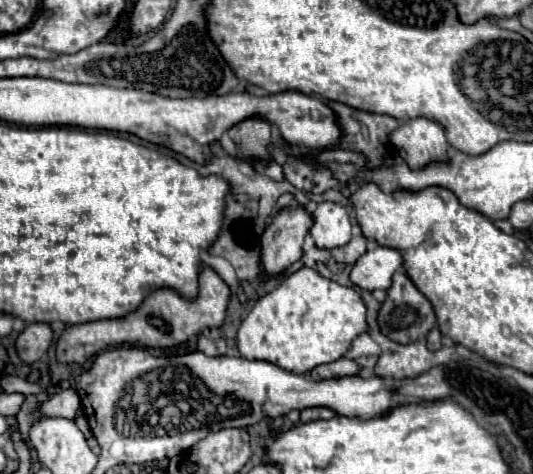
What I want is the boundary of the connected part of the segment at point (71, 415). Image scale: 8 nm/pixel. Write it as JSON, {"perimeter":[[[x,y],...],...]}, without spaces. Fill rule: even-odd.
{"perimeter":[[[66,388],[66,390],[50,396],[46,402],[42,402],[40,404],[40,414],[44,418],[60,416],[60,418],[74,420],[78,408],[80,408],[80,396],[78,396],[78,392],[74,388]]]}

